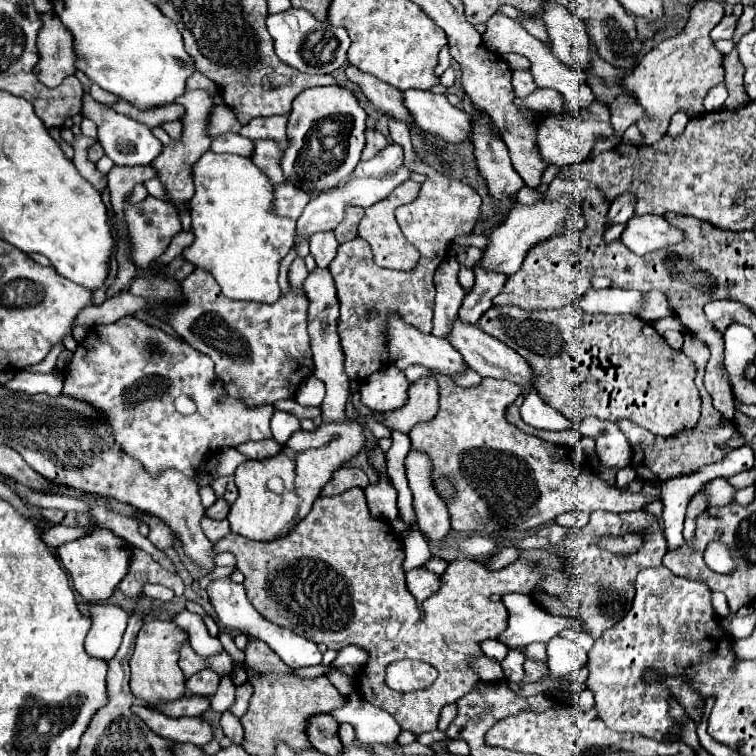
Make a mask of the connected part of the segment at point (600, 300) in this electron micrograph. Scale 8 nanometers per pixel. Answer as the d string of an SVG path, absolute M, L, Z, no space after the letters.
M589 290L581 300L581 310L587 314L631 314L637 316L643 308L645 294L637 290Z

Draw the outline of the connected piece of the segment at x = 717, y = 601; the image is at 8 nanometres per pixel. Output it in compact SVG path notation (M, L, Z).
M712 592L712 604L716 614L721 616L733 615L728 607L726 597L721 592Z

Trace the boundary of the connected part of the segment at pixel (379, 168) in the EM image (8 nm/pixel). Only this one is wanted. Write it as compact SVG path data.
M389 144L385 150L381 150L377 154L377 158L371 158L367 162L359 162L357 168L353 170L353 176L349 180L353 180L353 178L367 178L367 176L375 176L375 178L379 178L379 176L391 176L393 172L397 172L397 168L401 164L403 164L403 148L397 146L397 144Z

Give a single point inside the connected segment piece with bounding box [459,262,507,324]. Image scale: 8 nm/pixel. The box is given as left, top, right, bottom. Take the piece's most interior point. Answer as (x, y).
(487, 283)

